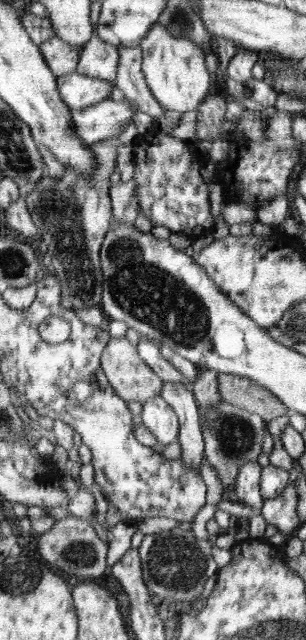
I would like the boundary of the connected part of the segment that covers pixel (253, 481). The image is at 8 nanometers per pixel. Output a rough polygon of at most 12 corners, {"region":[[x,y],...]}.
{"region":[[249,460],[240,468],[235,488],[239,502],[261,514],[262,466]]}

